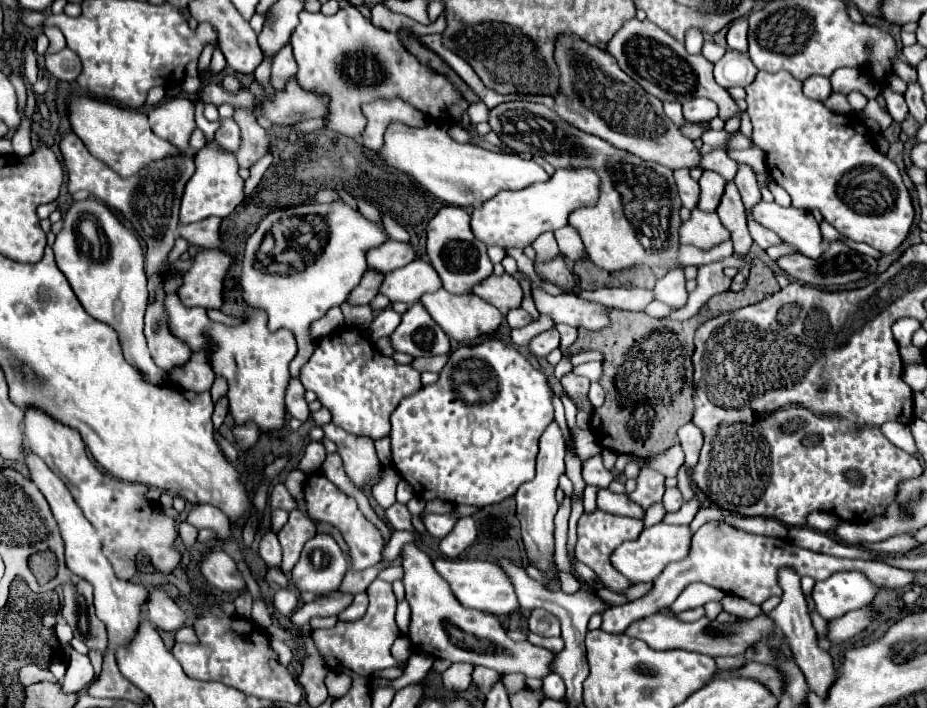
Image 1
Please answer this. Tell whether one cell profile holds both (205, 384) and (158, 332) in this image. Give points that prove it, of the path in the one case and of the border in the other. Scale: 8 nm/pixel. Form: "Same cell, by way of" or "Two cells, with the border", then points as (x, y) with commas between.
Two cells, with the border (168, 373), (172, 372), (174, 369), (183, 368), (183, 366), (185, 366), (185, 364), (187, 364), (187, 362), (190, 360), (192, 353)

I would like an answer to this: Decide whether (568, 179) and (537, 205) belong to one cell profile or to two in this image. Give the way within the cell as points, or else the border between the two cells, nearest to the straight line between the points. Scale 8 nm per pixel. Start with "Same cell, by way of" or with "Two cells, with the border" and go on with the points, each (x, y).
Same cell, by way of (552, 190)

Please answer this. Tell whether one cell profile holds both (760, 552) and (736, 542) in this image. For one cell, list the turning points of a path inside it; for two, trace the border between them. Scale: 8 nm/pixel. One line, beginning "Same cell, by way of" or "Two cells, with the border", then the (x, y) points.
Same cell, by way of (748, 547)

